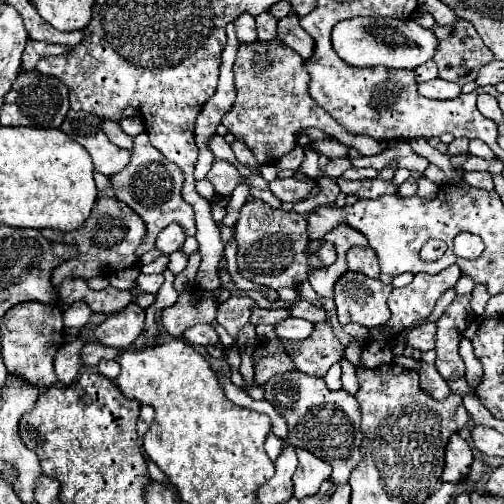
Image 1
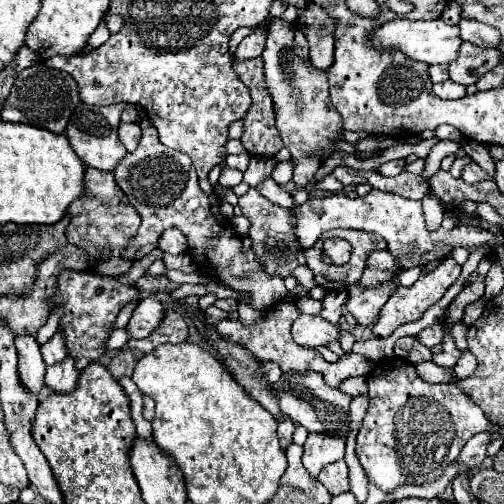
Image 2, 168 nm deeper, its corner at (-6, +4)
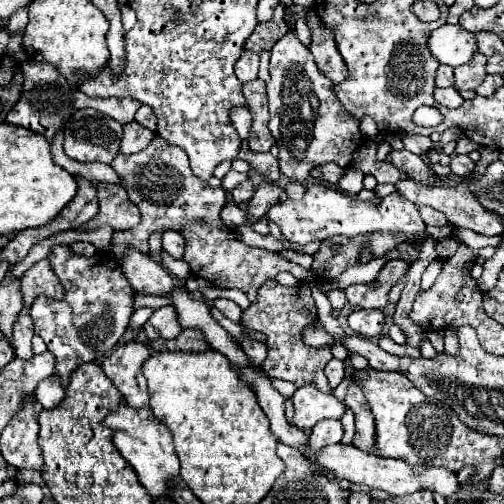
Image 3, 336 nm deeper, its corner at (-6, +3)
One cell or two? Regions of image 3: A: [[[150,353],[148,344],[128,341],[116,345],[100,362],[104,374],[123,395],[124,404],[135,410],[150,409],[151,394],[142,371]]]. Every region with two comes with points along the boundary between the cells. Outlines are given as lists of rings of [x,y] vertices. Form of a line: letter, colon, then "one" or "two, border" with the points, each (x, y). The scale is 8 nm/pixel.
A: one

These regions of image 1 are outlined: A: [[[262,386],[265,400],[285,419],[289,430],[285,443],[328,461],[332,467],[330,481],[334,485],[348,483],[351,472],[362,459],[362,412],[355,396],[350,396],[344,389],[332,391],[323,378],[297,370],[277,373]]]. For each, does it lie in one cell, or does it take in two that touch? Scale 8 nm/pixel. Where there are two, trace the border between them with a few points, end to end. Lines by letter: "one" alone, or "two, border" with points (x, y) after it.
A: one

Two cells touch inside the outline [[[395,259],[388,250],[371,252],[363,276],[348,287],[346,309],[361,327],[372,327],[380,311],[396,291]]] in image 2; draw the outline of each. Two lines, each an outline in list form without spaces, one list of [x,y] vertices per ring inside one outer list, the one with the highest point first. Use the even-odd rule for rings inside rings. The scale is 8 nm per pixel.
[[[388,250],[371,252],[367,259],[367,268],[359,279],[364,288],[382,285],[383,282],[393,282],[397,276],[395,259]]]
[[[359,282],[348,287],[346,309],[357,319],[361,327],[372,327],[380,311],[396,291],[396,284],[383,282],[382,285],[364,288]]]

